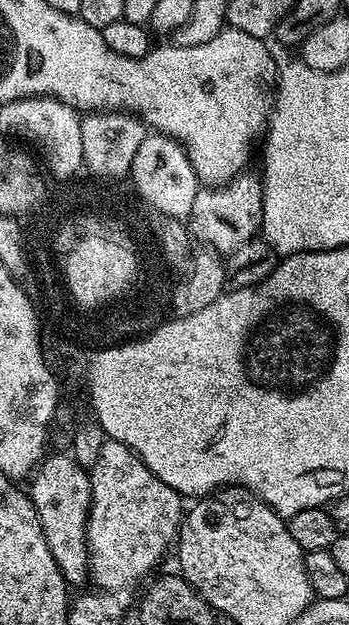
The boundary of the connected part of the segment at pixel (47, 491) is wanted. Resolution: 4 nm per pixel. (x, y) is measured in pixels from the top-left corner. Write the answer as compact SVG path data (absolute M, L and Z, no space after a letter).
M50 454L34 469L28 480L29 484L30 501L40 518L48 550L52 550L52 558L56 558L60 574L66 579L67 585L85 585L90 575L90 555L86 545L86 523L90 517L89 471L80 470L70 454Z

